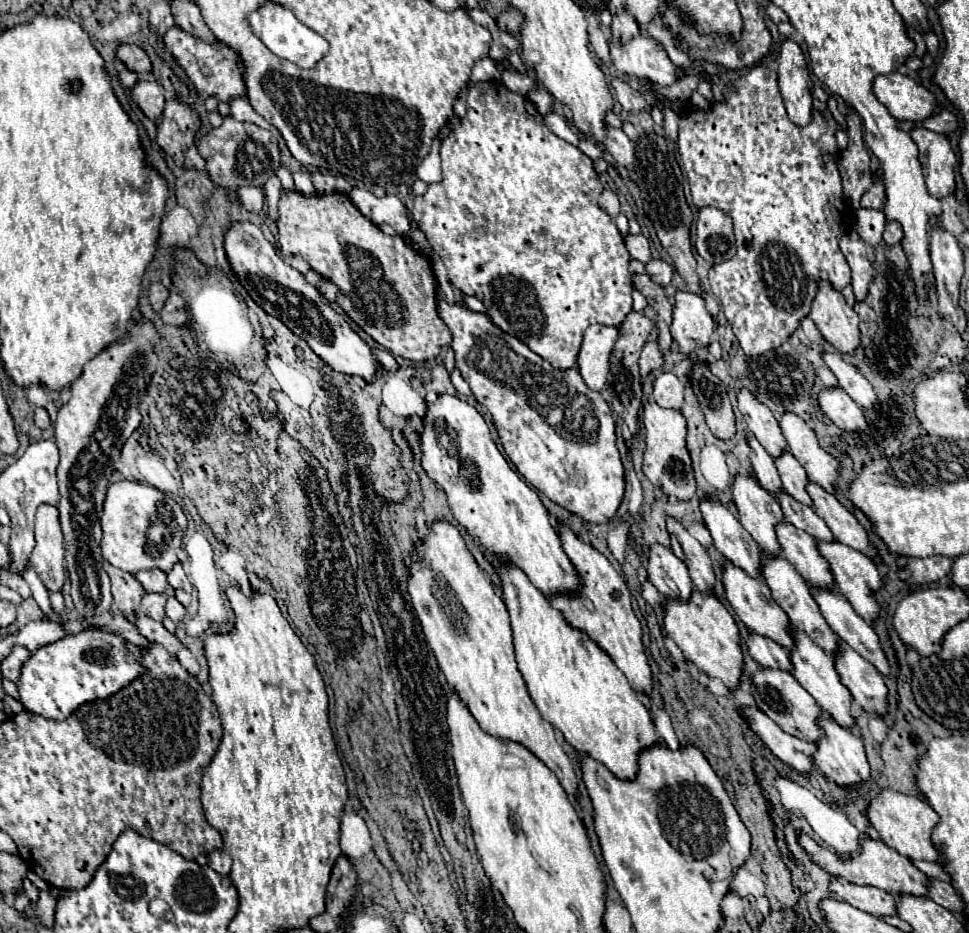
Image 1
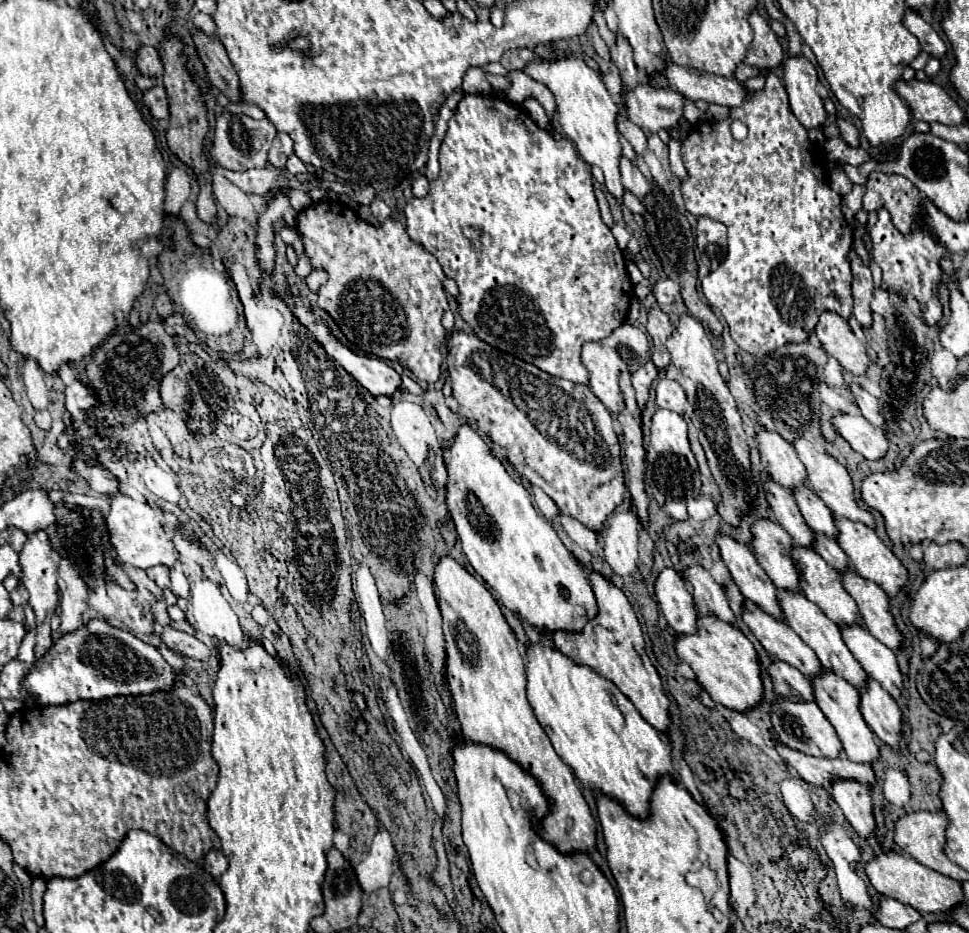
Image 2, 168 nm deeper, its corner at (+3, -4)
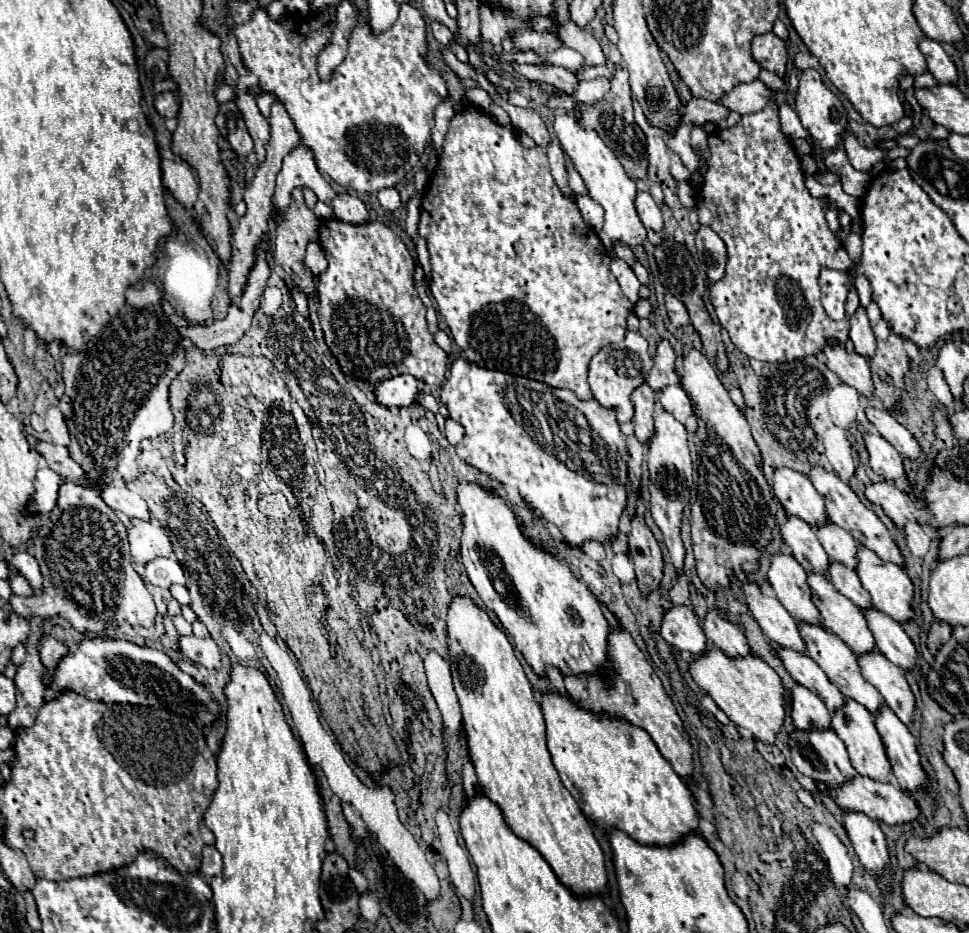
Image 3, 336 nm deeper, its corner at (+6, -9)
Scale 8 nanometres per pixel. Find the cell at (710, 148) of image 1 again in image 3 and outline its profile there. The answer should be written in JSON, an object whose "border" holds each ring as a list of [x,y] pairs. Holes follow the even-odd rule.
{"border":[[[772,100],[764,110],[742,116],[734,128],[708,134],[708,150],[708,170],[694,212],[698,214],[698,222],[712,228],[728,248],[726,274],[722,280],[710,284],[708,300],[714,306],[718,322],[728,330],[732,344],[748,358],[762,362],[788,362],[816,354],[830,338],[844,344],[850,330],[848,318],[860,304],[858,292],[852,286],[848,294],[846,322],[834,322],[820,304],[818,278],[824,266],[832,270],[848,270],[852,260],[836,234],[828,228],[826,210],[832,204],[830,198],[812,198],[804,184],[800,158],[780,128],[778,104]]]}

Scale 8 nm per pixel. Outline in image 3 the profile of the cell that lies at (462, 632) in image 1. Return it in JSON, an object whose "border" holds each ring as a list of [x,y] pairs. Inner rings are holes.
{"border":[[[464,594],[452,596],[448,608],[448,648],[450,648],[450,668],[454,678],[454,690],[460,700],[464,734],[468,742],[468,754],[478,774],[478,784],[490,800],[494,800],[510,830],[532,844],[552,866],[558,880],[580,896],[602,894],[606,890],[606,868],[604,854],[592,834],[592,826],[582,814],[578,802],[560,782],[560,776],[552,764],[550,752],[546,748],[546,726],[540,712],[540,704],[532,694],[532,686],[518,662],[512,644],[506,634],[490,620],[490,616]]]}

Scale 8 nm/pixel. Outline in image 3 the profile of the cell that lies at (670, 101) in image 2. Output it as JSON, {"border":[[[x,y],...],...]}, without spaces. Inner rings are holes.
{"border":[[[692,96],[686,106],[680,106],[680,124],[706,124],[706,122],[720,122],[728,116],[728,108],[718,106],[706,98]]]}

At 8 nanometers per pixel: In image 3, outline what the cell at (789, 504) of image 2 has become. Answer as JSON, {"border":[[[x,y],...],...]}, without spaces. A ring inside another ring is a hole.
{"border":[[[788,514],[786,522],[780,526],[780,534],[804,570],[822,574],[828,570],[828,554],[804,520]]]}

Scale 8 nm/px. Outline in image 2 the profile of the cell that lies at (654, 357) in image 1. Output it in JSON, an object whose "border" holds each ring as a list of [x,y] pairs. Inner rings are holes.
{"border":[[[647,361],[647,365],[643,365],[643,369],[639,369],[639,371],[635,371],[631,375],[631,383],[633,383],[633,389],[637,393],[637,405],[639,405],[639,409],[645,409],[645,405],[649,401],[651,385],[655,383],[657,377],[659,377],[659,371],[655,369],[653,361]]]}

